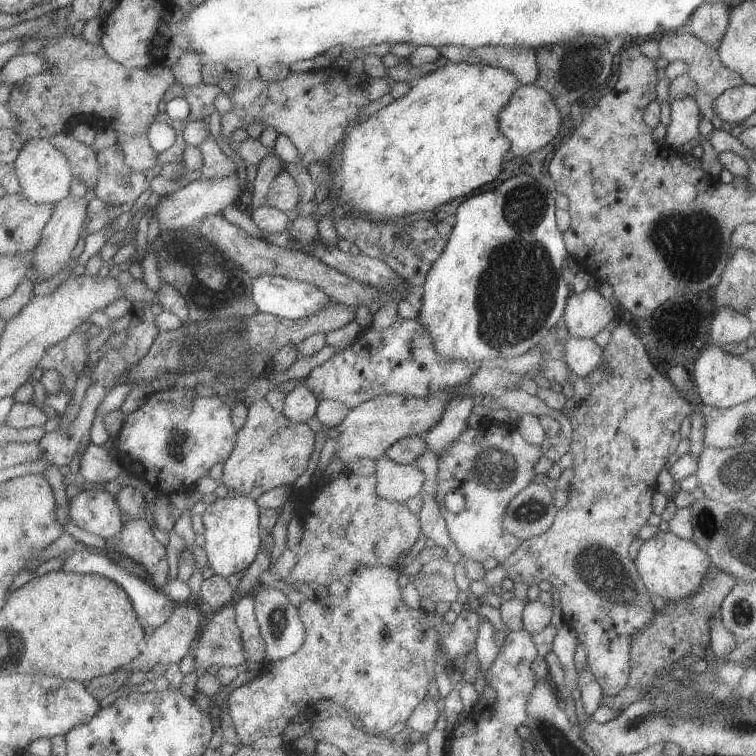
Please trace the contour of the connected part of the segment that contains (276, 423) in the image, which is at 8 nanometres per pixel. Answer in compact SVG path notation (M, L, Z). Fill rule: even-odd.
M266 398L254 400L248 408L248 414L244 425L238 430L238 441L232 457L223 464L221 482L226 487L232 488L233 493L252 496L257 499L263 489L275 486L288 486L294 491L293 481L300 472L302 463L311 458L313 446L315 446L315 431L306 423L298 423L287 418L283 411L273 408Z

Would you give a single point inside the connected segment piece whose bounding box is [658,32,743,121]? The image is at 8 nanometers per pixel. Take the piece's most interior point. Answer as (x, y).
(712, 77)

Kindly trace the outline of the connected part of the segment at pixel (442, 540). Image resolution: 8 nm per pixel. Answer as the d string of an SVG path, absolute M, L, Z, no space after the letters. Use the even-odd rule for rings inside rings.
M424 490L421 492L421 496L424 500L424 507L419 514L419 518L423 533L426 537L433 539L436 545L446 548L448 552L447 560L453 564L463 564L465 559L461 556L459 547L451 538L447 521L441 512L441 508L439 508L437 499Z

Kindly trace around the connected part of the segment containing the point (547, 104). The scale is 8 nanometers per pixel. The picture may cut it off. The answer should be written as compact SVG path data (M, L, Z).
M535 83L519 85L513 97L499 114L499 127L509 139L512 156L524 156L543 148L557 134L561 122L559 109L551 95Z

